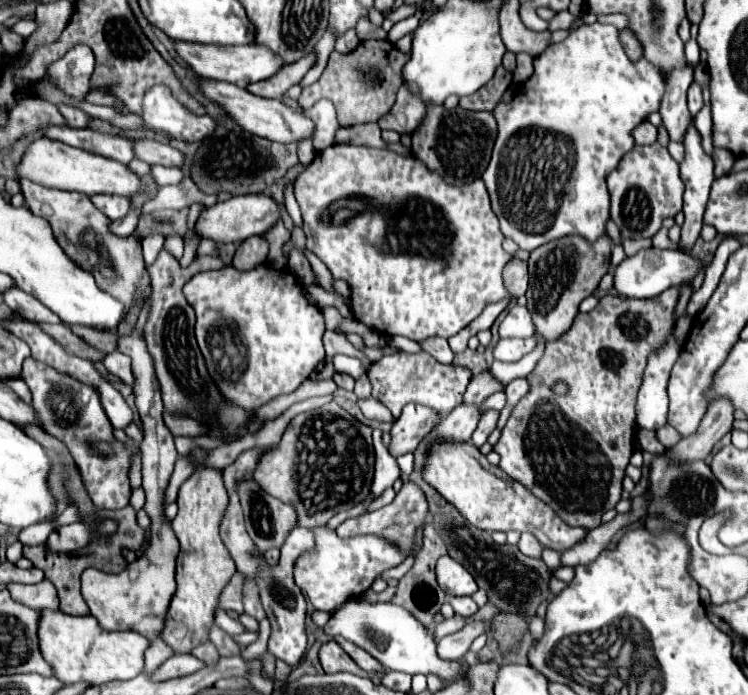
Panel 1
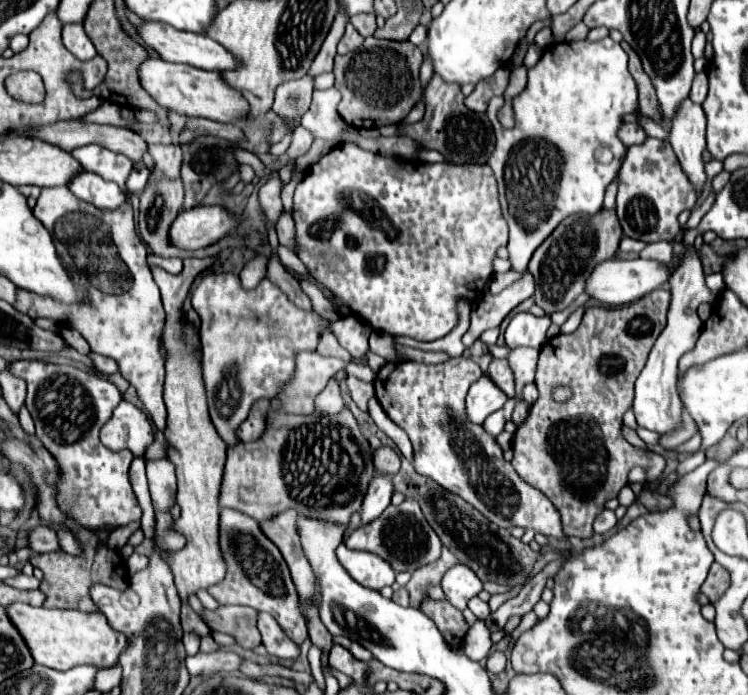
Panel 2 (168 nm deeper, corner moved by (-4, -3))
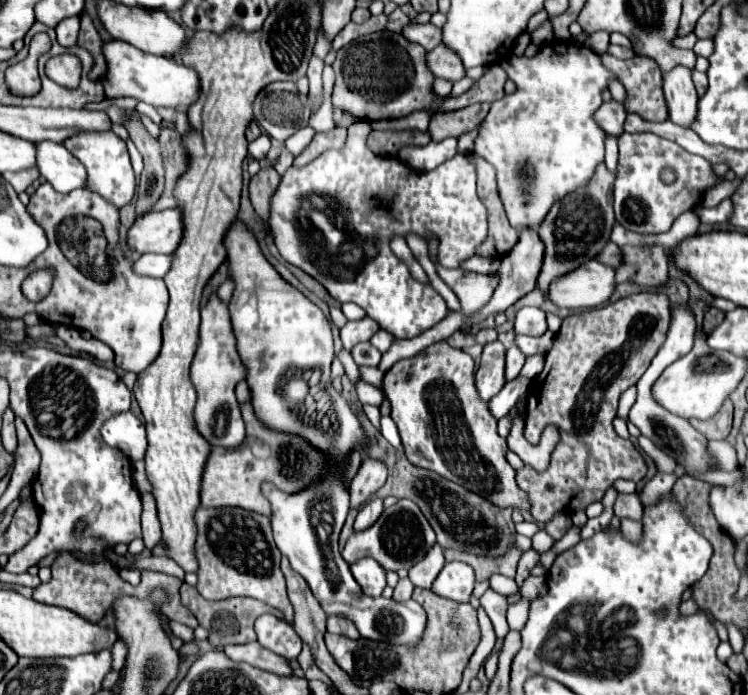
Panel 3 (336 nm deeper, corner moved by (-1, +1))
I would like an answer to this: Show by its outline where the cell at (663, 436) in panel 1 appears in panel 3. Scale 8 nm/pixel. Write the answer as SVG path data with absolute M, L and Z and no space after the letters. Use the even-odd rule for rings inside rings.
M726 399L722 409L706 419L706 421L700 421L700 419L692 419L692 427L696 427L700 433L704 433L708 439L726 439L730 429L732 429L732 401Z

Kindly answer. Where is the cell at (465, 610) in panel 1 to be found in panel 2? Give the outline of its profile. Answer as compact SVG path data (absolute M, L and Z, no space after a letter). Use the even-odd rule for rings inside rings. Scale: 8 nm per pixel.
M473 597L471 601L469 601L469 605L467 605L471 611L473 611L473 615L475 617L479 617L479 619L487 619L489 617L489 605L487 603L483 603L479 597Z

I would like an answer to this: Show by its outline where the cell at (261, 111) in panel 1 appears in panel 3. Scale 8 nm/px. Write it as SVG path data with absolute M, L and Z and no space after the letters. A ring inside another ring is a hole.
M120 39L104 41L102 53L106 57L106 75L102 77L106 97L134 97L154 107L172 107L180 111L186 111L196 101L200 85L196 71L190 67L162 55L144 53Z

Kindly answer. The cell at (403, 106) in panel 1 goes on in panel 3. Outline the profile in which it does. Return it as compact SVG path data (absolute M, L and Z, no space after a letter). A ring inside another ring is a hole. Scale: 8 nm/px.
M406 23L402 27L402 35L410 41L420 43L426 51L432 51L432 47L436 47L442 41L442 31L438 27L434 27L432 23L424 23L424 25Z

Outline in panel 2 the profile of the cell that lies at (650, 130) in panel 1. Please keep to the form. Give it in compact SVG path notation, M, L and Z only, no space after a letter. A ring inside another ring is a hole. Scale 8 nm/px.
M623 123L623 127L619 129L619 139L623 139L623 143L627 147L641 145L647 139L647 133L645 133L643 127L639 127L635 123Z

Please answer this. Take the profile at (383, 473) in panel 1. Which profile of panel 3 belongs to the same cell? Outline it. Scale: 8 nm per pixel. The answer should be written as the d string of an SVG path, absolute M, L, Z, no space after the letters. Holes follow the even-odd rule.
M372 499L368 501L360 511L358 517L354 521L354 531L364 531L368 529L372 523L376 523L376 519L382 515L382 499Z

